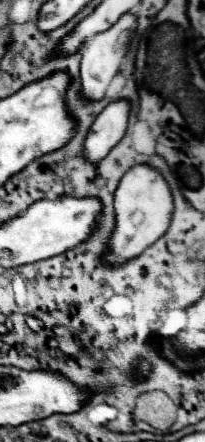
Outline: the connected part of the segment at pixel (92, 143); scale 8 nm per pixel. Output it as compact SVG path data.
M125 100L111 102L93 122L85 142L83 156L89 164L101 162L111 148L123 138L129 120L129 104Z

